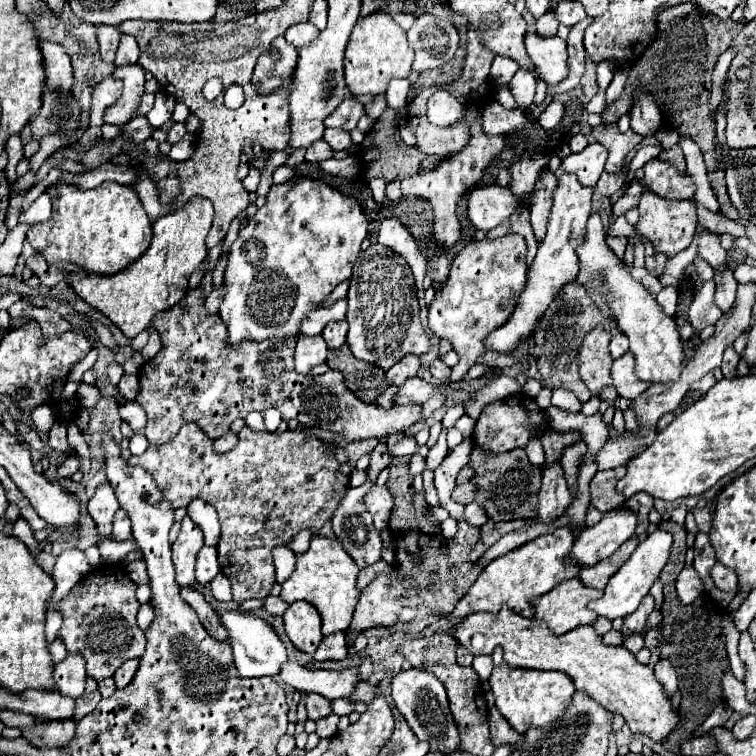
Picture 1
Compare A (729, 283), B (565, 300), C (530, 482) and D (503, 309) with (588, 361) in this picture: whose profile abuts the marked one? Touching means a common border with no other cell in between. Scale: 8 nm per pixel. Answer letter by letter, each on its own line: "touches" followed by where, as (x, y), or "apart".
A: apart
B: touches (578, 352)
C: apart
D: apart

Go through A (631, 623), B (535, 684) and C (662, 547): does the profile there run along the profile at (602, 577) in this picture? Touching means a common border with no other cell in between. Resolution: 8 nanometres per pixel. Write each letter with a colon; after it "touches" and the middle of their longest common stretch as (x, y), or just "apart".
A: apart
B: apart
C: touches (621, 565)

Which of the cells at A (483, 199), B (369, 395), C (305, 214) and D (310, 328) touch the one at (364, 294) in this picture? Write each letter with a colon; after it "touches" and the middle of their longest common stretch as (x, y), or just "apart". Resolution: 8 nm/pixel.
A: apart
B: touches (363, 359)
C: touches (354, 264)
D: touches (346, 308)

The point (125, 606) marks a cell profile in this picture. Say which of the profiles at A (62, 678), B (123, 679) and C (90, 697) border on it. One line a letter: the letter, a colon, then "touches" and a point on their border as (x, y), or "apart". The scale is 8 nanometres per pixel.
A: touches (81, 658)
B: touches (124, 662)
C: touches (93, 678)

